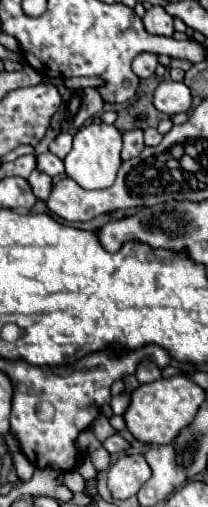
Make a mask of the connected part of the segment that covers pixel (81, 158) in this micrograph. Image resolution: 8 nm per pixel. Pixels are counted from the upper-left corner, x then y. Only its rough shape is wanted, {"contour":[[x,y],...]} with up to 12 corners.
{"contour":[[82,126],[64,158],[86,190],[108,188],[122,164],[122,134]]}

